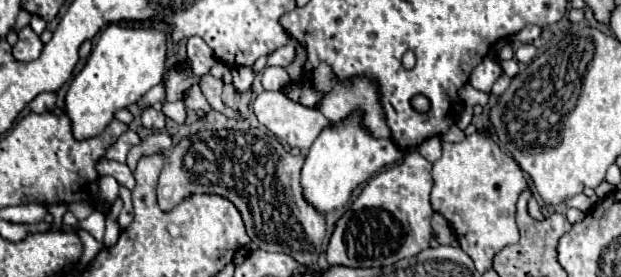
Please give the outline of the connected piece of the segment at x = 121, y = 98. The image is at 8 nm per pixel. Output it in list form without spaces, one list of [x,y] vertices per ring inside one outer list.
[[[107,25],[97,47],[91,51],[85,67],[75,75],[65,95],[65,115],[71,121],[73,137],[79,141],[101,135],[113,121],[115,111],[137,103],[165,73],[167,37],[157,29],[137,29],[125,25]]]

